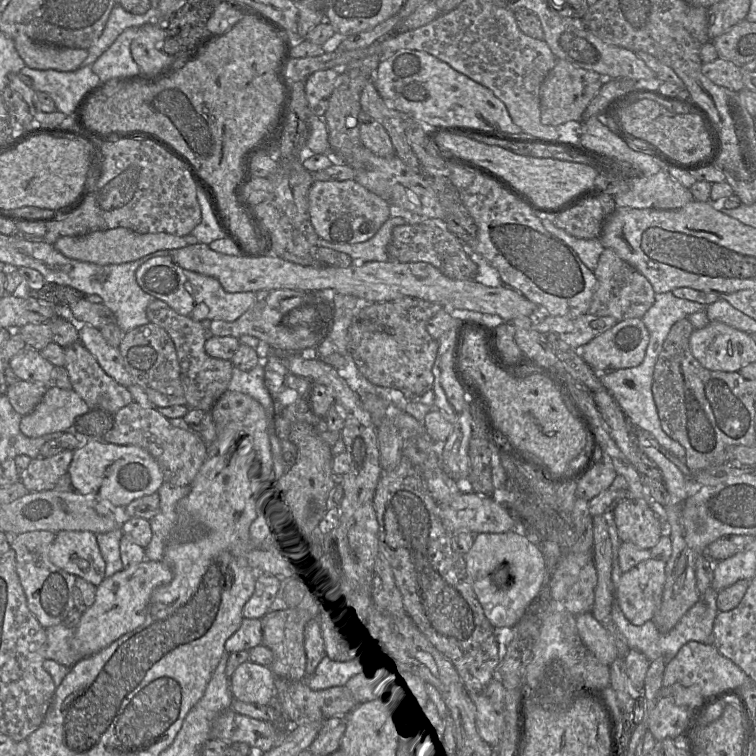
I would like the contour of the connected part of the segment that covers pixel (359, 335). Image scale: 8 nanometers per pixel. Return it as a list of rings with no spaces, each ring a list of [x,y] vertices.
[[[416,297],[360,303],[348,332],[348,354],[372,384],[401,391],[406,398],[421,397],[433,389],[432,368],[439,342],[427,331],[428,321],[444,306]]]

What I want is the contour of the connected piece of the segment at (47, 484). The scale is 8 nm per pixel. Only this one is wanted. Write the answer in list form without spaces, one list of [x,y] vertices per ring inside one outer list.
[[[63,451],[49,458],[32,459],[20,477],[28,492],[54,490],[61,477],[67,472],[74,451]]]

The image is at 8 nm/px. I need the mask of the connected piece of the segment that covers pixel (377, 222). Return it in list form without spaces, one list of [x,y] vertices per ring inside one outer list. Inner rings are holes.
[[[354,179],[314,181],[308,193],[308,202],[311,224],[318,237],[334,243],[365,242],[390,218],[390,205]]]

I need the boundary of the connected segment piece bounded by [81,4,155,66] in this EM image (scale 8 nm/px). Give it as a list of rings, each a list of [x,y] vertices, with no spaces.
[[[116,4],[110,14],[102,35],[96,43],[88,49],[88,56],[81,66],[92,66],[125,29],[140,27],[151,22],[155,22],[155,16],[151,16],[147,12],[144,14],[132,14]]]

